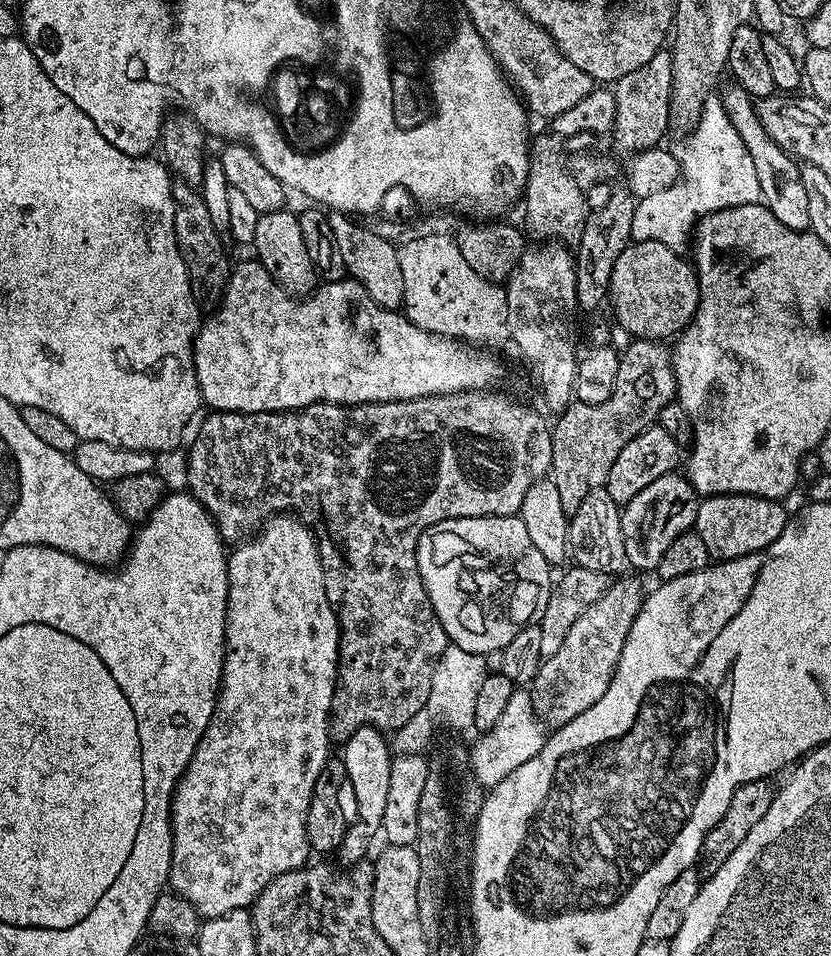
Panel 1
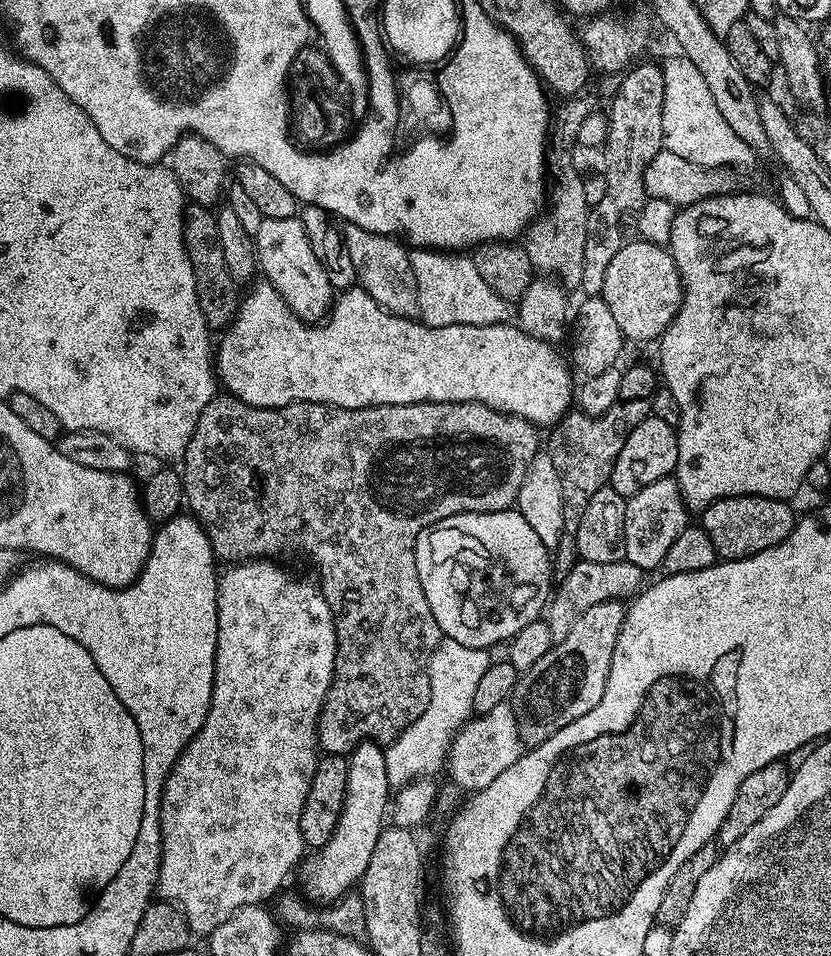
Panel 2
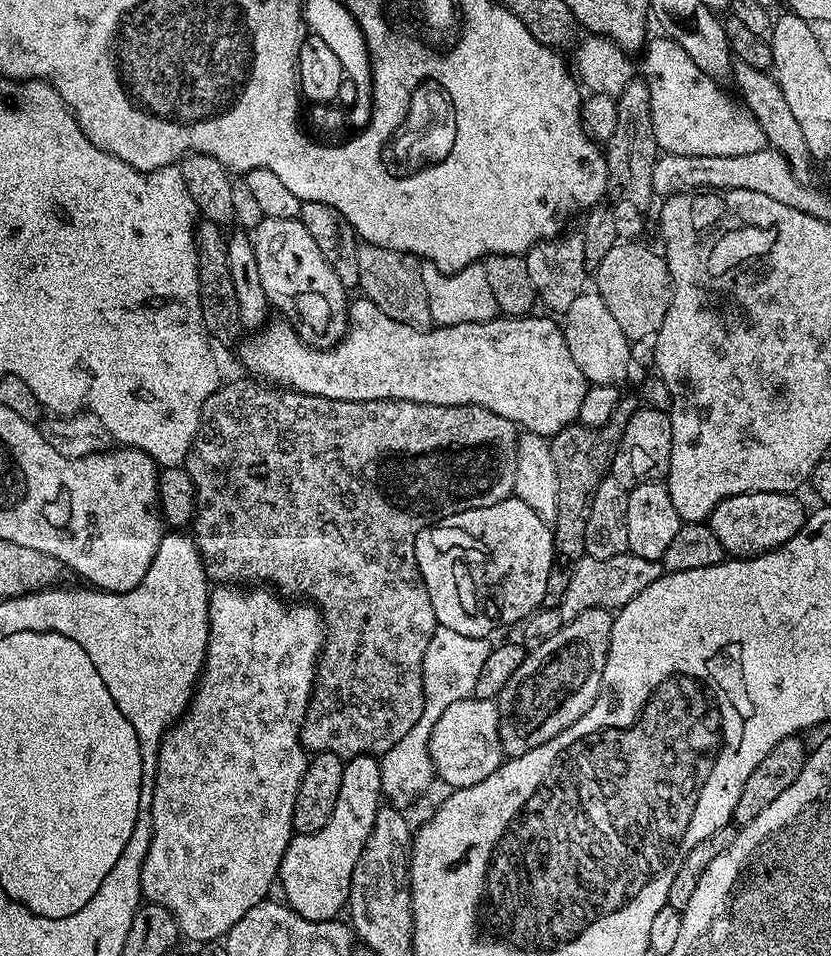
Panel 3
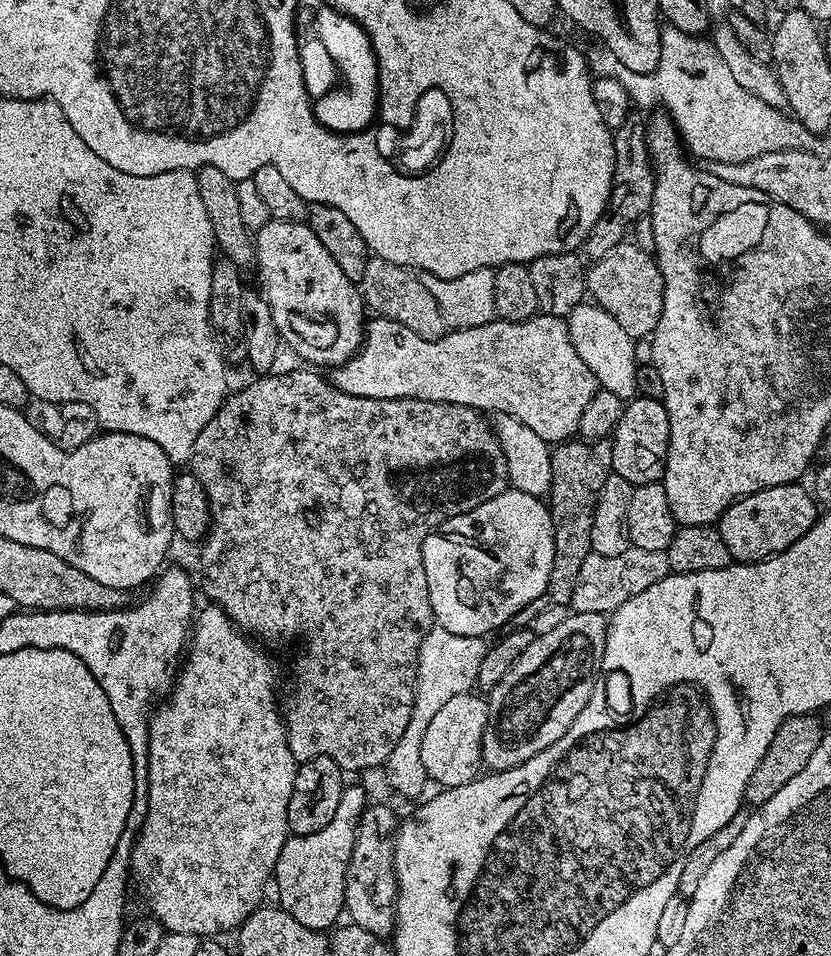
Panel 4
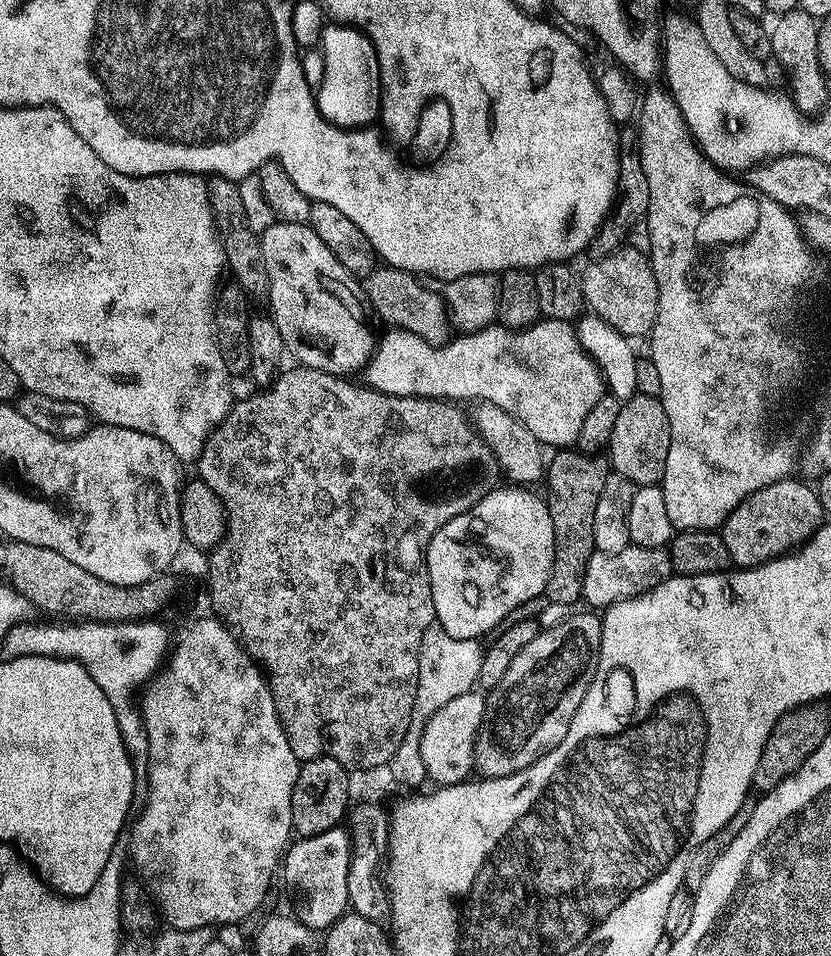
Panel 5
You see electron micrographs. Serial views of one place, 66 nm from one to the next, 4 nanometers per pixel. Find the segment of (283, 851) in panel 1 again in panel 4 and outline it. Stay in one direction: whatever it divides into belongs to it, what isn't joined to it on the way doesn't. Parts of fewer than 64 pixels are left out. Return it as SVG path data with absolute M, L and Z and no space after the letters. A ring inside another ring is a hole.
M208 606L195 613L194 623L190 629L190 639L186 644L186 655L174 676L174 683L167 693L165 704L156 708L156 713L147 717L148 726L148 809L142 812L144 821L136 833L136 843L132 845L132 862L130 876L134 888L140 891L142 899L148 903L147 911L168 932L194 934L201 938L216 938L227 928L239 929L245 918L261 907L264 887L269 887L276 871L278 854L290 835L288 831L288 807L290 790L294 790L294 778L298 762L290 754L288 730L284 726L281 709L276 708L276 676L272 673L272 664L260 648L251 644L232 619L221 608Z

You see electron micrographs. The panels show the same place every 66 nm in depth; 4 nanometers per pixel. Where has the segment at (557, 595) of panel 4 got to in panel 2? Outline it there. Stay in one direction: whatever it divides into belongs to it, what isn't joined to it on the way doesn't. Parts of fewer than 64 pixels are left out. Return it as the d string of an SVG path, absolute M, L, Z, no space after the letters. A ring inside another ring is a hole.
M640 364L634 365L629 372L621 375L620 399L610 406L610 410L606 410L606 414L587 416L579 410L569 410L561 420L556 421L551 429L552 437L549 440L547 437L546 454L554 462L554 470L558 470L564 507L564 533L560 544L554 549L552 560L552 570L557 577L570 574L576 564L576 531L590 498L594 498L594 494L598 494L598 490L611 481L614 462L618 462L618 454L622 446L626 446L628 432L650 415L650 399L658 388L657 373L653 369L652 372Z

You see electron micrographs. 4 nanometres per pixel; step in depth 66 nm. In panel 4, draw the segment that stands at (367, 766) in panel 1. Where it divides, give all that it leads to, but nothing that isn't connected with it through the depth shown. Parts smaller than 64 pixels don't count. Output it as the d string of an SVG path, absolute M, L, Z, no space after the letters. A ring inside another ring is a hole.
M345 787L342 802L338 802L338 810L334 818L330 818L330 826L322 826L322 830L317 830L315 834L289 835L282 846L282 854L278 854L274 873L274 888L276 884L276 892L280 895L279 907L290 914L294 922L302 922L302 926L315 932L324 932L331 929L337 923L335 920L342 916L346 870L354 850L356 827L365 807L363 790Z

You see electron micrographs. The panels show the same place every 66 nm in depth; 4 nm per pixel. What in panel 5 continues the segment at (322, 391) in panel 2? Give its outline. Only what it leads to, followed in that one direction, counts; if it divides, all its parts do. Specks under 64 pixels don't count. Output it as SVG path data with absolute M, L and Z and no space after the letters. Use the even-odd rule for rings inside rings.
M541 318L530 327L519 330L503 326L489 326L480 332L457 335L455 338L449 339L446 344L431 344L422 338L418 338L418 334L388 330L385 336L381 335L379 337L376 351L372 353L372 359L368 361L366 375L368 375L368 380L366 379L367 387L377 388L379 392L385 392L391 396L426 396L434 400L470 398L469 400L502 406L502 410L506 410L511 416L518 418L518 422L522 422L522 426L526 426L526 430L530 430L530 434L534 434L534 438L538 438L541 445L547 446L549 449L552 447L552 450L568 450L575 445L578 430L582 430L582 418L586 418L586 414L590 414L590 410L594 407L594 402L598 402L606 394L605 380L601 376L601 370L583 346L580 345L577 329L569 321L549 320L547 318Z

